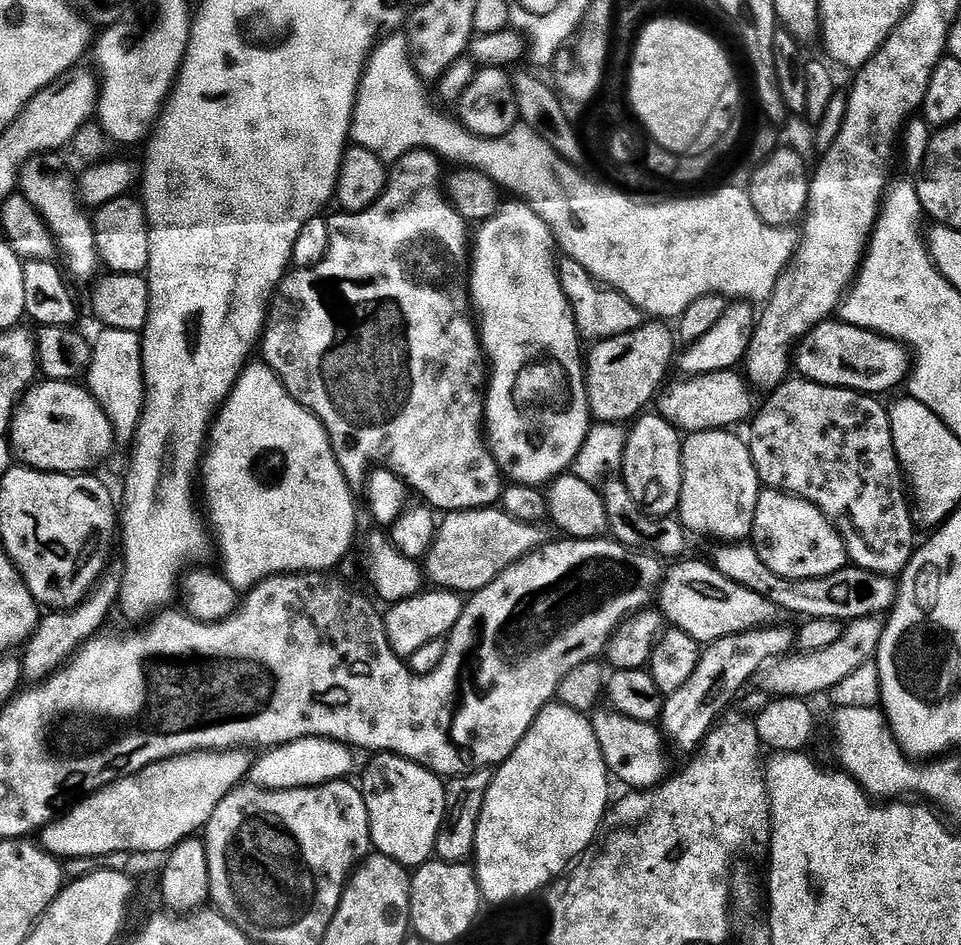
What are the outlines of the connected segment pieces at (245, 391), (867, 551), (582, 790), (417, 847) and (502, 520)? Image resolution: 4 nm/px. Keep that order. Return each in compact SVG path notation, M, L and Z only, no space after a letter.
M263 362L249 363L247 367L241 372L238 379L236 379L236 385L232 388L232 393L229 394L228 399L224 401L214 423L210 428L210 439L207 441L206 450L208 448L208 457L204 460L204 500L208 503L208 516L212 519L212 528L216 531L216 540L220 543L220 556L224 559L224 570L222 570L222 576L225 580L237 590L251 590L256 585L267 580L270 576L282 576L285 574L324 574L327 573L327 568L332 568L348 551L352 548L352 539L356 536L356 500L352 497L352 488L348 485L348 480L344 477L344 472L340 469L340 464L336 461L336 456L332 453L332 440L333 437L330 435L327 428L324 427L324 423L318 419L317 416L313 415L312 412L308 412L302 407L294 397L292 397L286 389L284 384L281 383L279 376Z
M803 378L785 380L771 396L769 405L751 421L752 461L761 481L767 487L769 484L776 488L772 490L788 487L789 493L802 494L804 500L815 505L833 521L848 519L856 531L856 537L846 544L855 567L876 578L899 577L907 569L918 547L918 529L912 523L906 481L894 450L889 409L883 408L877 397L868 396L865 392L830 388Z
M553 702L548 707L543 708L538 714L534 726L530 726L526 738L522 738L522 742L513 750L510 758L495 769L490 786L484 795L482 814L478 818L476 851L474 853L474 871L476 881L480 884L480 895L486 894L492 900L501 901L512 899L514 896L524 896L524 893L532 892L533 889L549 880L549 877L555 876L556 872L560 872L568 860L575 856L580 848L584 847L584 844L589 840L589 836L592 836L592 831L596 828L596 821L600 818L600 812L604 806L605 795L610 790L608 780L610 781L608 765L604 762L604 755L600 753L600 743L594 734L591 719L585 713L570 710L559 702Z
M381 752L371 757L372 761L364 768L364 784L362 791L366 810L370 818L370 830L372 831L371 847L379 855L388 856L394 862L398 862L409 870L415 870L421 864L427 864L433 859L436 850L436 839L440 828L444 824L444 815L448 812L450 792L444 789L445 781L431 768L407 760L404 756L398 756L391 752Z
M496 506L487 508L471 508L468 512L449 512L439 521L436 530L436 539L432 542L422 568L428 571L428 576L433 580L435 587L457 594L471 594L480 592L490 582L497 580L507 568L518 563L524 557L537 551L545 543L546 537L539 532L535 523L524 523L508 516Z

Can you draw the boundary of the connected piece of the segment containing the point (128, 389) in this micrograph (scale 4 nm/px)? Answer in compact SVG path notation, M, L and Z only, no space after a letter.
M104 328L101 333L92 344L92 361L88 363L86 381L88 380L88 388L92 391L91 399L100 403L99 411L106 417L107 423L112 425L115 443L128 446L136 439L140 415L144 412L142 336L138 332L113 328Z

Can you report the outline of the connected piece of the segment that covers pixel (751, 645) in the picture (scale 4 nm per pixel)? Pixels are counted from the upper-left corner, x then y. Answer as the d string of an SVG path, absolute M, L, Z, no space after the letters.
M784 627L752 630L707 645L699 655L695 670L687 675L685 686L665 699L658 721L663 737L684 752L695 751L715 727L717 720L728 710L728 704L763 664L767 665L793 649L795 631Z

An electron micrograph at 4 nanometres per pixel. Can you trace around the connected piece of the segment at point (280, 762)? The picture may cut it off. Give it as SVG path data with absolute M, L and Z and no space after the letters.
M307 736L289 744L280 744L263 753L260 761L250 768L250 780L255 787L266 788L269 792L281 792L291 788L316 788L335 780L348 780L356 760L353 749L339 740L322 736Z

